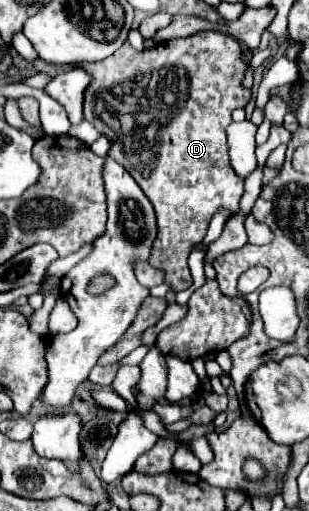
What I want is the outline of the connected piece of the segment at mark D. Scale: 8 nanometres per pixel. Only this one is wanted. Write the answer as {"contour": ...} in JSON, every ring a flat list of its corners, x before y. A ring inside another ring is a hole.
{"contour":[[199,31,191,37,183,37,183,39,169,39,169,41,161,41,157,43,153,49,143,49,143,51,137,51,133,49,129,43,123,43,123,47,119,47,119,51,115,51,115,55,107,57,105,61,99,61,99,63,77,63,77,67,81,67,83,71,87,71,91,75,91,87,87,87,85,91,85,101,83,101,83,117,101,133,109,139,111,143,111,149,109,149,109,157,119,161,129,173,131,177,139,183,139,187,143,189,143,193,147,195,147,199,151,201,153,209,155,209,155,215,157,215,157,231,159,235,155,237,155,243,151,247,151,257,149,257,149,263,151,267,163,271,163,283,171,287,173,293,181,291,181,289,189,289,193,285,193,279,191,279,191,273,189,273,189,267,187,267,187,257,193,249,193,245,197,245,199,241,203,241,205,233,207,233,207,227,209,227,209,221,213,217,213,213,219,209,219,207,227,207,231,211,237,211,239,207,239,199,243,195,243,177,237,177,235,171,231,169,229,165,229,157,227,157,227,139,225,139,225,127,231,123,231,113,233,109,237,107,243,107,251,101,251,91,243,89,241,87,241,79,247,71,247,65,241,61,241,47,239,43,235,43,233,37,229,35,223,35,219,31]]}

